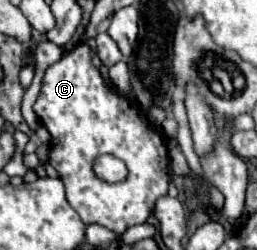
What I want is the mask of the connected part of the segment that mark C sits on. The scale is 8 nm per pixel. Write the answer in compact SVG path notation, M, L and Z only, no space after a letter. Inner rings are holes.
M78 43L72 51L66 51L58 63L46 69L40 95L34 103L34 113L38 115L40 123L50 131L50 165L60 173L66 187L68 203L78 211L80 219L86 225L98 223L114 233L124 233L128 227L144 223L152 213L154 201L168 193L168 181L172 173L162 135L150 125L144 125L138 107L134 107L126 97L122 97L112 85L108 85L100 77L98 69L94 69L90 63L90 47L86 43ZM102 153L110 153L128 165L130 173L126 181L110 185L94 175L92 163Z

